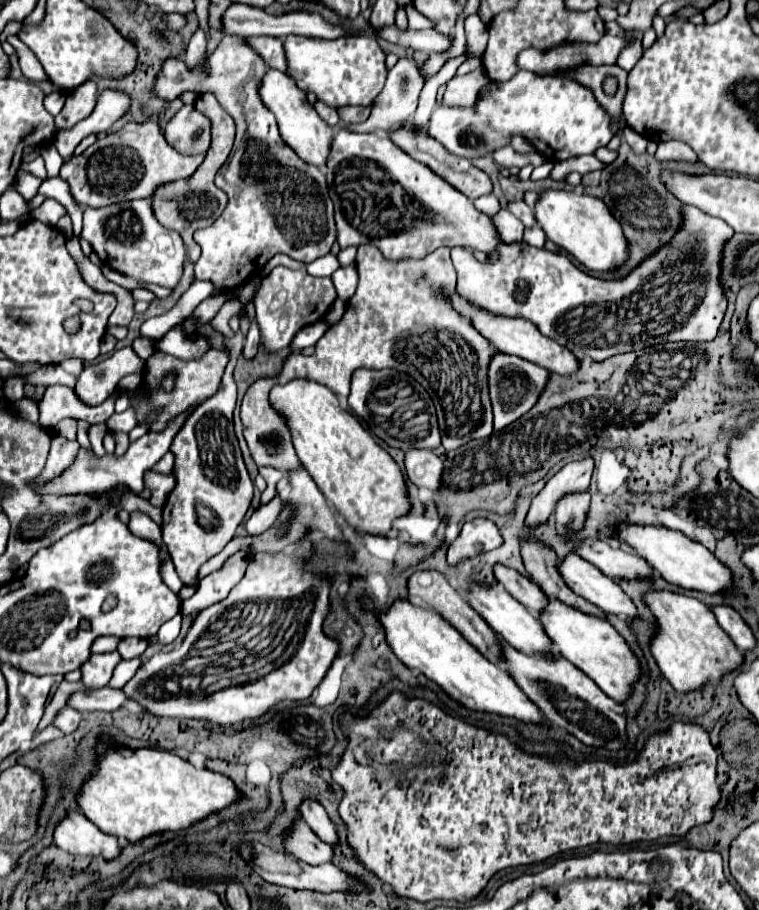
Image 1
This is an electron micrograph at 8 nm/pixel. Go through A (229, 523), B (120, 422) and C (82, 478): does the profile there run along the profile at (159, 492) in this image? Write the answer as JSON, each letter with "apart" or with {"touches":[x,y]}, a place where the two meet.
{"A":{"touches":[172,488]},"B":"apart","C":{"touches":[143,475]}}

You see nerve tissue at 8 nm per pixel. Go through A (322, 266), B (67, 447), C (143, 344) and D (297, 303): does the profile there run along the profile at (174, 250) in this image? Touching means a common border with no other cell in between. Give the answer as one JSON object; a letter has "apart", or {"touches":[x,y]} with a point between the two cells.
{"A":"apart","B":"apart","C":"apart","D":"apart"}

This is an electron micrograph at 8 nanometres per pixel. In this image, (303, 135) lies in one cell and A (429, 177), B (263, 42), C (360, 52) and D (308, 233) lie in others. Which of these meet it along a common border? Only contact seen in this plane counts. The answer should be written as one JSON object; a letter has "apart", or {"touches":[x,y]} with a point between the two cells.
{"A":{"touches":[330,150]},"B":{"touches":[277,69]},"C":{"touches":[295,82]},"D":{"touches":[278,128]}}

